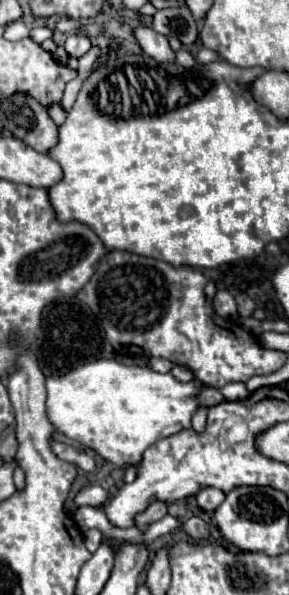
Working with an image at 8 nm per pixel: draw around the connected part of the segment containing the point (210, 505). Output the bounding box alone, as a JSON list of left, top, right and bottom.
[197,488,225,512]

